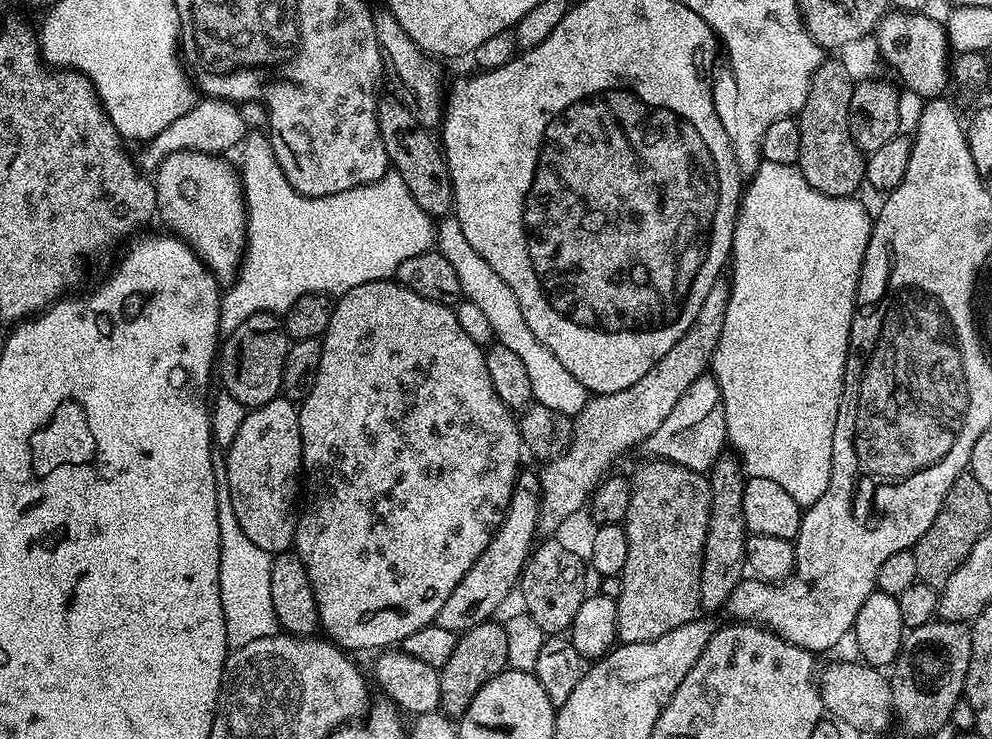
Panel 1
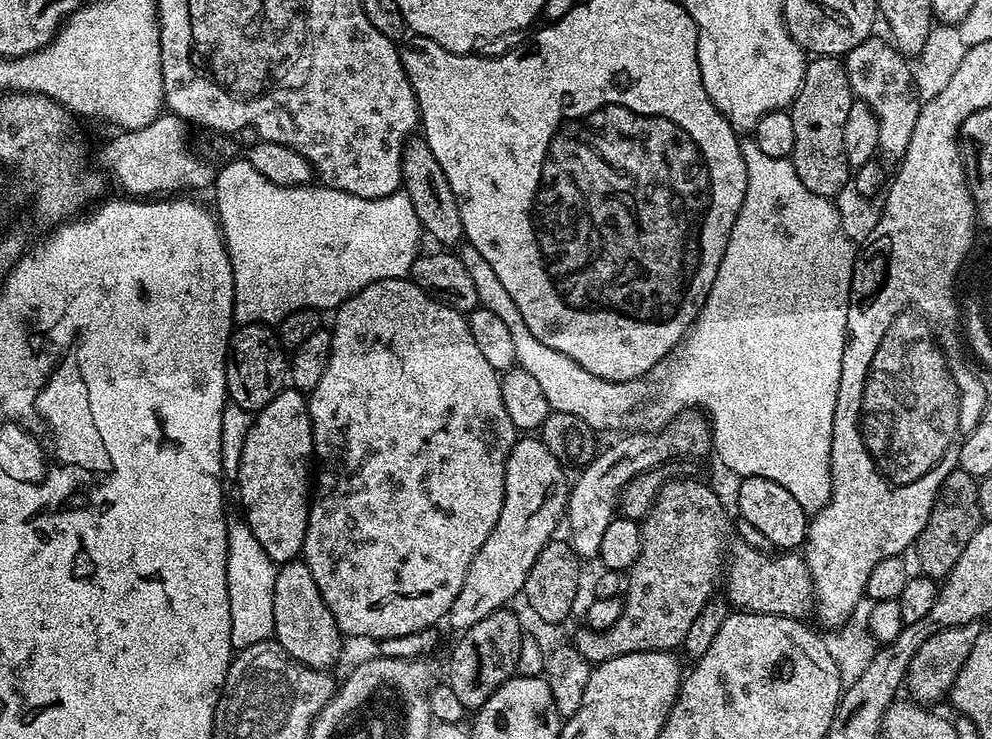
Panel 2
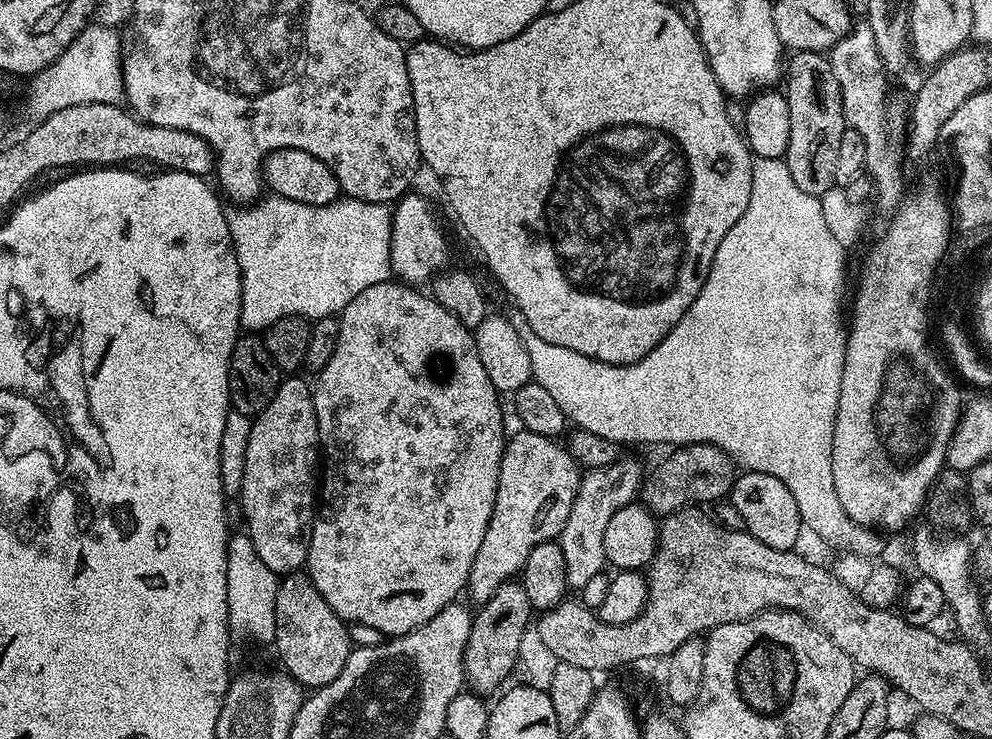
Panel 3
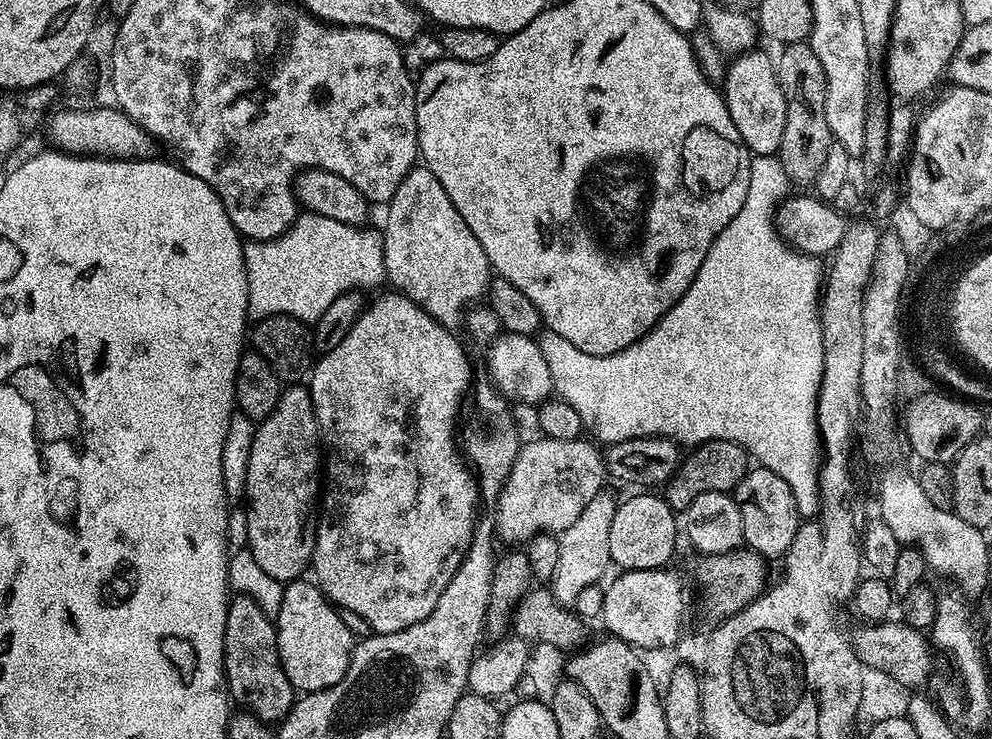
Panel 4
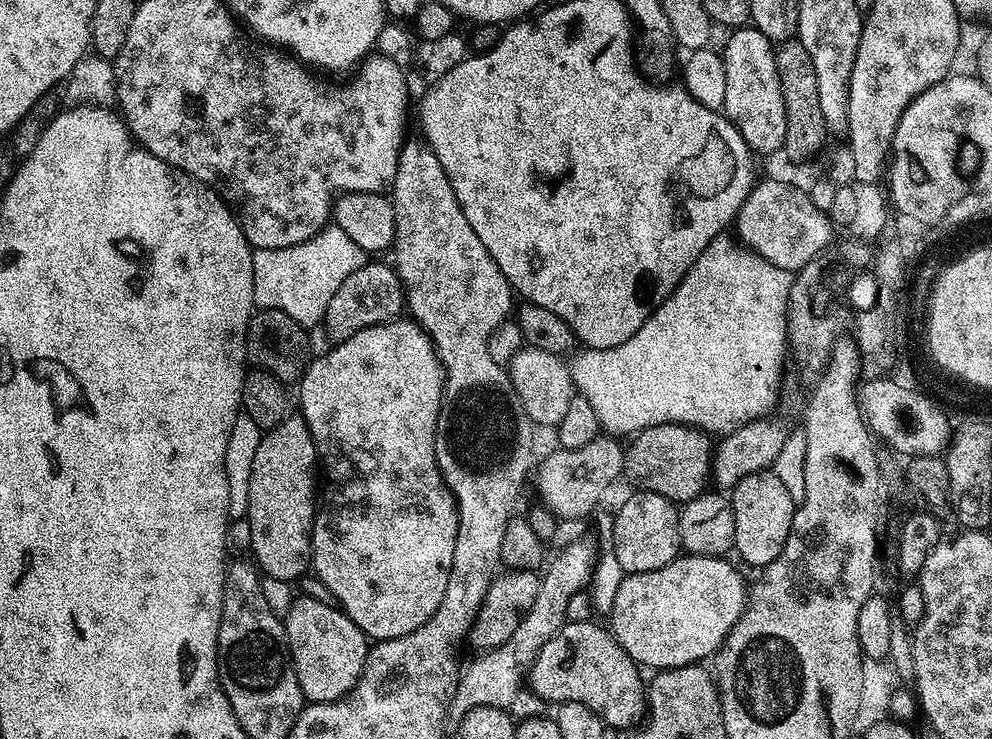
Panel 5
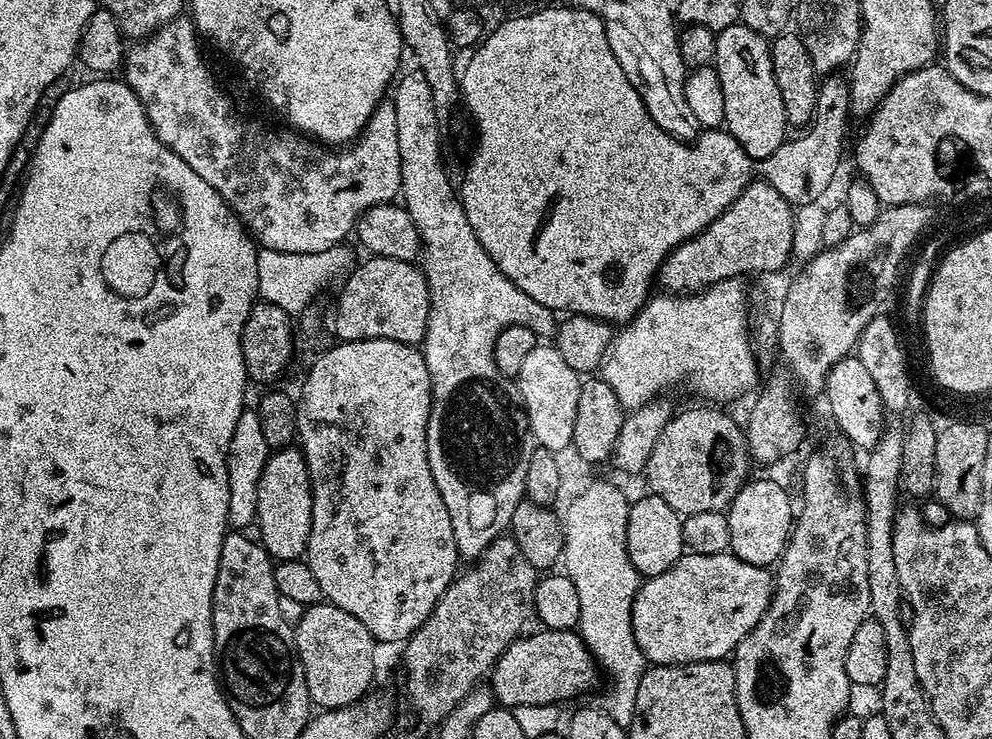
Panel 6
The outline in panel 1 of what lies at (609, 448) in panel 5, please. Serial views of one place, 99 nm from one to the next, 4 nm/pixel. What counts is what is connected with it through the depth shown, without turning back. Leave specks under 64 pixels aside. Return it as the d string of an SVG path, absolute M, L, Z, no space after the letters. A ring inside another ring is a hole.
M521 471L516 482L516 491L512 493L508 513L504 516L500 529L492 536L486 550L482 550L478 562L474 562L474 566L466 570L466 578L462 578L462 582L454 586L454 594L450 594L446 602L442 602L442 610L438 610L434 621L436 626L459 634L495 617L502 598L506 597L512 588L517 587L519 578L524 573L524 564L532 555L534 541L538 536L539 519L539 475L535 471Z

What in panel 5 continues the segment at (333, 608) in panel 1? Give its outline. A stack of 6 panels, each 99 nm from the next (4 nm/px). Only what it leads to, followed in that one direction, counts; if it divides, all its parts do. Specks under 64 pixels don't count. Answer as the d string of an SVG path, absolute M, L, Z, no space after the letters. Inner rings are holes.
M397 318L370 326L366 330L358 330L350 338L331 345L329 352L308 365L303 376L298 381L300 388L299 415L303 416L306 426L310 426L310 434L316 443L316 451L322 457L322 476L328 479L328 485L323 485L318 496L316 521L312 523L312 562L311 571L334 594L337 605L352 619L369 641L389 640L402 638L414 630L418 630L438 610L442 598L446 594L446 586L450 578L450 566L454 562L454 542L458 538L458 510L456 498L450 489L444 485L442 474L436 465L436 423L438 410L442 402L444 389L444 367L438 358L432 340L426 335L424 329L411 318Z

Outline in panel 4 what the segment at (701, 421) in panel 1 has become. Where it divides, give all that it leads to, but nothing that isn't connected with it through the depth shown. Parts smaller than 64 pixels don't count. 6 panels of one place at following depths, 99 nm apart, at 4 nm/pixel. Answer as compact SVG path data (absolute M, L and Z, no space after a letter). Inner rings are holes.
M602 490L590 498L586 510L570 522L570 526L558 536L558 566L550 581L552 599L558 604L572 606L586 586L600 584L612 564L610 558L610 522L616 513L617 497Z

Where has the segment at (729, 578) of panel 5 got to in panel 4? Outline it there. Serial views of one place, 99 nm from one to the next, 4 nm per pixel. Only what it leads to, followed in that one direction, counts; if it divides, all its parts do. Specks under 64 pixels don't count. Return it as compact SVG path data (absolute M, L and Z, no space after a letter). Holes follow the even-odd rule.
M667 567L654 570L621 571L620 577L604 588L602 622L611 635L637 650L668 648L680 640L684 619L688 616L688 588L676 572Z

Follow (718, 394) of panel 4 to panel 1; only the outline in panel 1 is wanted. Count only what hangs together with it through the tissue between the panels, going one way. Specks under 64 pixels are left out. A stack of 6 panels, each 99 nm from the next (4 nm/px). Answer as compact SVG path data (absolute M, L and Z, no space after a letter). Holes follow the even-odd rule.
M761 159L758 170L747 181L746 187L743 189L740 197L740 210L736 213L736 229L734 230L734 238L732 239L732 255L730 257L730 272L732 268L732 276L730 275L730 283L728 285L728 305L726 306L726 322L722 322L722 336L718 338L718 346L712 355L710 365L711 375L718 382L720 393L722 394L722 402L724 403L724 413L726 414L726 430L728 431L727 443L730 445L731 451L740 457L740 462L744 466L744 471L748 476L754 478L770 478L770 482L778 482L778 486L782 486L782 490L786 490L786 494L790 494L790 498L794 498L794 502L800 504L801 509L806 510L814 502L818 502L818 498L822 498L822 494L826 494L826 486L830 486L830 474L832 473L832 443L834 442L834 422L838 418L838 406L842 398L842 390L844 389L844 367L848 361L848 339L850 338L850 326L852 325L852 315L856 309L856 291L858 290L858 278L862 270L862 258L866 254L866 246L870 242L870 234L872 233L873 217L863 207L859 199L849 198L847 196L827 196L818 190L814 190L814 186L810 186L810 182L806 182L806 178L800 173L796 164L783 164L782 162L766 162ZM455 214L444 216L435 225L434 248L442 254L442 258L446 258L446 262L450 262L460 283L463 299L474 302L474 306L486 313L495 343L504 344L508 349L514 350L514 354L518 354L522 367L530 378L533 401L552 412L575 418L590 399L588 389L582 386L582 382L578 382L578 378L574 378L574 374L570 374L570 370L566 370L566 366L562 366L562 362L558 362L558 358L554 358L554 354L550 354L550 350L546 350L546 346L542 346L542 342L538 342L538 338L534 338L530 326L526 326L526 318L522 318L514 290L510 290L510 286L506 286L506 282L494 274L494 266L490 266L490 262L486 262L486 258L482 258L474 246L470 246Z

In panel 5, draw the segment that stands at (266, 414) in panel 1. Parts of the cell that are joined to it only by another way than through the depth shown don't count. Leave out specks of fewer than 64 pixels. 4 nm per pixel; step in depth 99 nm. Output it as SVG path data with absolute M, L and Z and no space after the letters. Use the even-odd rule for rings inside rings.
M289 414L285 420L278 422L278 426L267 429L261 435L260 441L258 442L258 451L254 453L254 466L250 469L250 502L248 503L246 523L248 523L248 540L252 543L253 554L251 553L251 555L254 557L254 563L257 569L269 580L287 580L294 582L309 571L312 562L312 523L316 521L316 510L318 507L318 484L316 488L316 476L318 480L318 453L316 451L316 443L310 434L310 426L306 426L303 416Z

